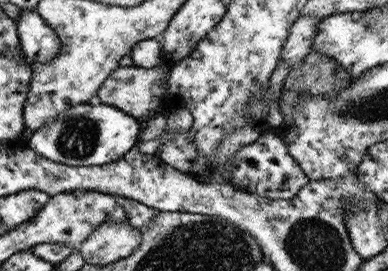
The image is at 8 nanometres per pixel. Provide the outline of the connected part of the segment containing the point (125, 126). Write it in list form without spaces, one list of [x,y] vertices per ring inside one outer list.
[[[99,102],[82,103],[61,113],[49,125],[37,129],[28,140],[42,157],[70,166],[114,164],[122,160],[138,141],[140,125],[134,116],[117,106]]]

